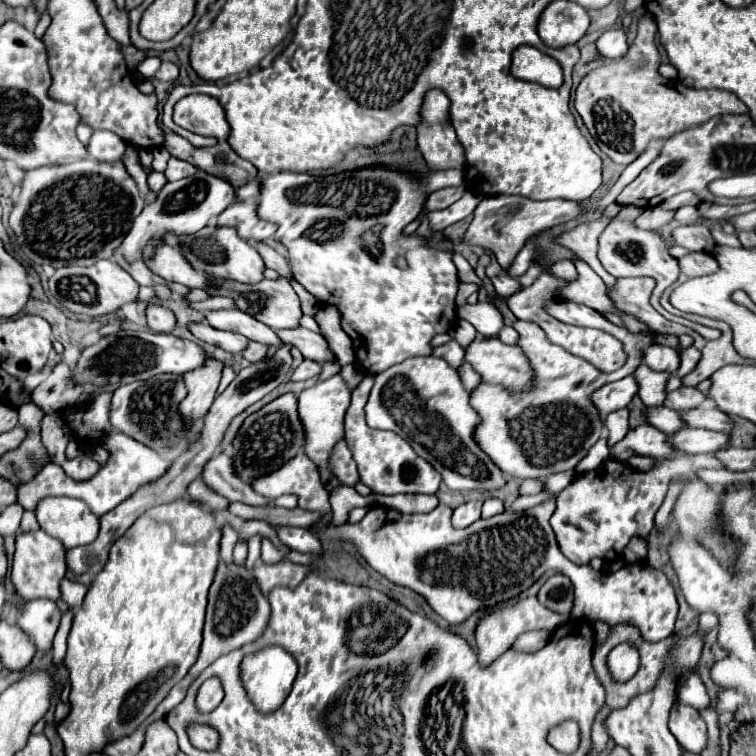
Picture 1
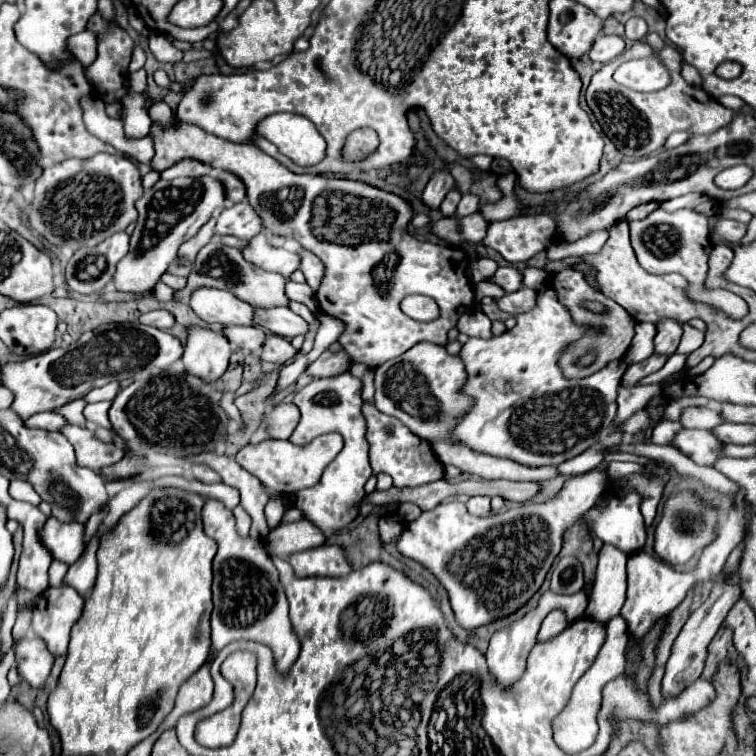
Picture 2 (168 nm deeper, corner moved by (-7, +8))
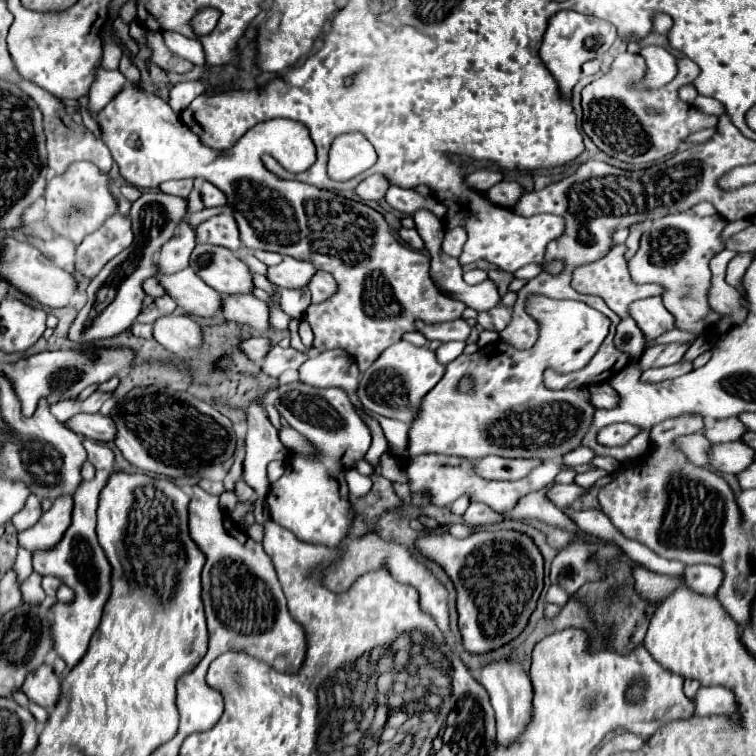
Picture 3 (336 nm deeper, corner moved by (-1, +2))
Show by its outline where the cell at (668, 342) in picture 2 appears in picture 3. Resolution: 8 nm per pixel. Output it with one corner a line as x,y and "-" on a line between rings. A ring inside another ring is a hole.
661,296
635,300
629,308
629,316
637,322
637,326
641,328
647,340
653,340
673,328
673,316
663,306

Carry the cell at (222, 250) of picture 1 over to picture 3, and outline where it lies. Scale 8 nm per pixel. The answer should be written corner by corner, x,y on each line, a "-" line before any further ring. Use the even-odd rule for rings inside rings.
285,256
281,264
269,268
267,278
281,288
307,288
311,276
315,276
315,270
317,268
309,262

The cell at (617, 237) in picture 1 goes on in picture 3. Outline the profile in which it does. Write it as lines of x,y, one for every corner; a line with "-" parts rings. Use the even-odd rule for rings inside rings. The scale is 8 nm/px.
669,214
665,218
653,220
651,230
647,230
645,234
649,234
649,244
641,246
641,250
637,250
637,254
631,258
629,262
629,272
631,278
639,284
658,283
663,286
663,304
667,306
667,310
673,314
675,318
675,328
685,330
685,332
693,332
699,334
705,331
705,316
711,312
709,302
707,302
707,292
709,292
709,284
711,284
711,272
709,272
709,260
719,254
725,246
721,242
721,232
725,228
727,220
719,214
709,216
709,218
701,218
695,214
-
685,302
697,302
697,310
691,310
691,306
687,306

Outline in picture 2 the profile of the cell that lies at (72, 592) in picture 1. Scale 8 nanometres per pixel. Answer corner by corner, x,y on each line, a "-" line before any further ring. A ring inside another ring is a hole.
55,560
55,562
51,564
51,570
49,570
49,580
51,580
51,586
63,586
63,584
65,584
63,580
65,580
67,570
69,570
69,564

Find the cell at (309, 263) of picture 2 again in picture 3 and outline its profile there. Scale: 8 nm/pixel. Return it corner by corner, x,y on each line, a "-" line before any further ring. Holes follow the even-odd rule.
319,270
313,276
313,280
309,282
309,290
313,294
313,304
321,304
321,302
329,300
337,292
337,284
335,284
335,280
333,280
331,274

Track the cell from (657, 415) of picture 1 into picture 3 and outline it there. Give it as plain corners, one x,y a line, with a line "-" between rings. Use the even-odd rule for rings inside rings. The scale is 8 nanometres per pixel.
725,418
725,420
717,420
715,424
709,424
703,434
711,442
719,444
719,442
741,440
745,432
747,432
747,428
743,428
743,422
739,418

